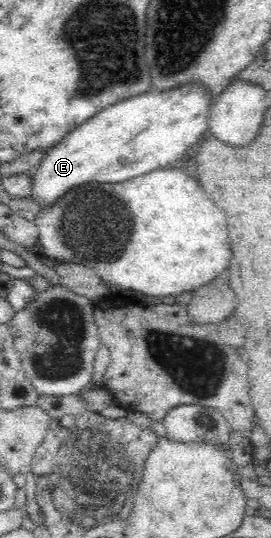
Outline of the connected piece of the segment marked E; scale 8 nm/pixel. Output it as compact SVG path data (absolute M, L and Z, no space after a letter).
M184 85L164 92L148 91L104 108L74 131L69 131L54 147L45 152L42 161L33 169L30 197L37 202L37 206L47 208L55 200L59 200L59 196L81 184L122 183L172 166L174 161L181 159L181 156L191 154L208 135L207 116L213 102L208 93L209 89L203 85Z

